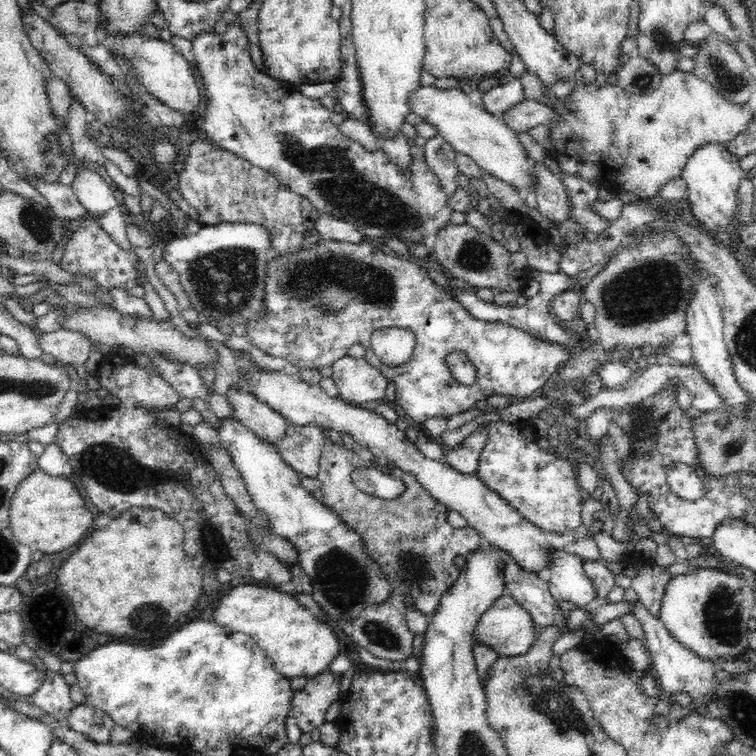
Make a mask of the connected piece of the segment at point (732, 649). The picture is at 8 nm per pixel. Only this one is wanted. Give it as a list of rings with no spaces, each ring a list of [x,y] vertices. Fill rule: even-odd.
[[[698,567],[692,574],[670,578],[658,599],[661,600],[659,619],[668,632],[702,660],[736,659],[750,650],[748,620],[755,595],[742,578],[726,574],[725,571]]]

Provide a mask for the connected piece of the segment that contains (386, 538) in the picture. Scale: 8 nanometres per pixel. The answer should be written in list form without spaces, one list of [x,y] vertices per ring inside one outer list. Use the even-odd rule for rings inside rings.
[[[328,439],[322,446],[319,464],[319,472],[316,478],[322,482],[322,485],[320,490],[316,490],[312,495],[324,503],[324,506],[330,507],[332,511],[340,515],[340,519],[361,536],[366,550],[368,550],[368,555],[373,561],[378,562],[382,574],[388,579],[389,600],[398,604],[406,595],[410,595],[414,599],[416,609],[420,610],[422,614],[432,614],[433,616],[438,610],[441,596],[449,588],[452,588],[460,574],[461,567],[454,564],[454,558],[460,554],[476,550],[478,546],[484,543],[483,538],[473,527],[454,528],[447,519],[449,508],[436,500],[430,492],[424,492],[425,488],[420,488],[420,483],[416,482],[413,474],[403,472],[400,468],[389,466],[387,472],[406,484],[405,488],[412,488],[412,498],[396,497],[394,500],[384,500],[368,495],[356,488],[354,481],[352,481],[352,474],[358,469],[371,468],[372,464],[365,462],[355,451],[348,451],[344,449],[343,445],[338,445],[338,443]]]

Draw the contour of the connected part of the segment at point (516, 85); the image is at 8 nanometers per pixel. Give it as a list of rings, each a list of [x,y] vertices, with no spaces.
[[[508,77],[506,83],[495,84],[486,92],[481,92],[482,103],[479,105],[493,115],[504,114],[508,108],[526,100],[524,85],[517,77]]]

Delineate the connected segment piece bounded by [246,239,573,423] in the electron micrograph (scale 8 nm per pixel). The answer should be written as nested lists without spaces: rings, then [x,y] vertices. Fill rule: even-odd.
[[[320,239],[317,244],[310,246],[310,248],[304,247],[297,250],[296,253],[281,254],[280,257],[272,257],[270,262],[267,263],[267,268],[270,266],[270,274],[268,278],[264,278],[264,312],[257,318],[256,321],[252,321],[249,318],[246,324],[247,334],[252,344],[255,344],[266,352],[270,356],[276,356],[276,358],[286,358],[291,364],[298,366],[300,369],[322,369],[324,366],[332,366],[336,360],[346,356],[348,350],[354,346],[354,344],[360,344],[365,348],[366,360],[376,367],[380,374],[384,375],[387,379],[394,381],[395,384],[395,402],[399,404],[404,414],[408,414],[412,420],[423,423],[428,418],[434,418],[434,416],[441,416],[442,418],[448,418],[454,414],[460,414],[460,412],[466,412],[475,406],[478,400],[484,400],[492,394],[510,394],[510,397],[514,397],[517,400],[528,398],[528,394],[534,394],[537,390],[540,390],[544,384],[548,384],[548,380],[552,378],[552,374],[558,372],[558,368],[562,368],[568,359],[573,357],[573,352],[567,345],[556,344],[555,342],[544,341],[542,338],[536,338],[530,333],[523,332],[518,328],[513,328],[508,324],[500,322],[484,322],[482,320],[474,319],[464,307],[460,306],[460,303],[452,297],[452,294],[448,293],[445,288],[441,288],[432,278],[428,275],[426,268],[422,268],[420,264],[414,264],[404,258],[404,256],[390,256],[390,254],[384,254],[380,246],[363,241],[362,243],[340,243],[335,241],[327,241]],[[384,328],[406,328],[413,335],[416,336],[416,348],[413,349],[412,356],[397,367],[391,367],[384,364],[371,347],[372,334],[379,329]],[[462,351],[468,355],[468,360],[472,362],[472,366],[476,369],[476,381],[473,384],[460,384],[452,375],[450,368],[446,363],[446,358],[451,352]]]

